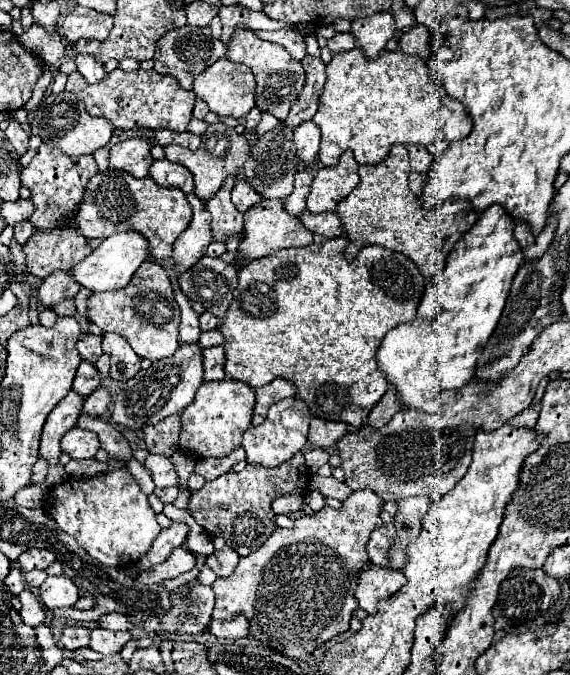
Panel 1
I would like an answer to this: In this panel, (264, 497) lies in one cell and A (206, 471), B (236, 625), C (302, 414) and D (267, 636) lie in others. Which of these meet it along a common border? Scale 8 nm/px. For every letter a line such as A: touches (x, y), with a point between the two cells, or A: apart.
A: touches (219, 475)
B: apart
C: touches (275, 465)
D: touches (261, 545)

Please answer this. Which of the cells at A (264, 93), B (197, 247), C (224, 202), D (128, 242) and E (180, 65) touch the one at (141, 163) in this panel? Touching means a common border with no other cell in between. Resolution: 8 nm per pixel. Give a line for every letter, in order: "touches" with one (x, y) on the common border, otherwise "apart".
A: apart
B: apart
C: apart
D: apart
E: apart

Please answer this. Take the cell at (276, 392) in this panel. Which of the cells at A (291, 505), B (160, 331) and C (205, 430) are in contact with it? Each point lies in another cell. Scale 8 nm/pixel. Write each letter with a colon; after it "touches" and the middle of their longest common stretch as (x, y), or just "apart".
A: apart
B: apart
C: touches (254, 406)

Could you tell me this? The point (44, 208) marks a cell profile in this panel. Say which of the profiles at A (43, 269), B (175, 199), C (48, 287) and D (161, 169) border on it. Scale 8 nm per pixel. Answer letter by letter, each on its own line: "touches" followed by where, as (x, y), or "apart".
A: touches (54, 229)
B: touches (82, 198)
C: apart
D: apart

